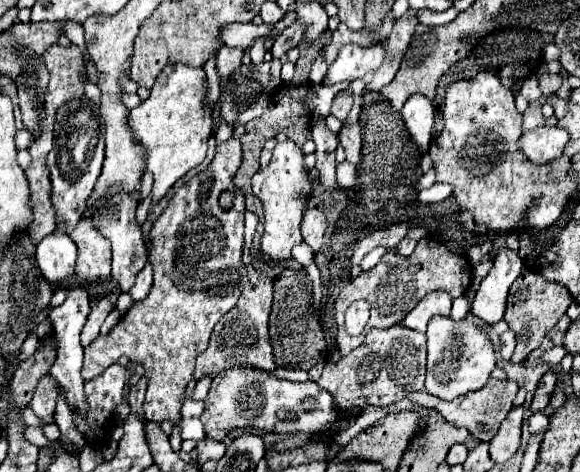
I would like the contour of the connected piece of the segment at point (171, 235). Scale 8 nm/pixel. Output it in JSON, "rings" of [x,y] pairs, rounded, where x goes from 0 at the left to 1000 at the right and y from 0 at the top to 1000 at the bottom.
{"rings":[[[398,292],[374,309],[367,343],[347,369],[305,403],[260,487],[264,606],[257,627],[233,640],[195,703],[171,708],[147,737],[140,784],[147,805],[171,797],[205,754],[219,754],[250,780],[253,839],[247,869],[253,890],[302,894],[312,886],[312,835],[322,809],[333,805],[336,758],[357,737],[367,691],[409,644],[422,606],[426,572],[416,555],[422,419],[409,407],[398,441],[381,441],[378,432],[378,415],[388,403],[402,403],[402,373],[412,352],[416,301]]]}

